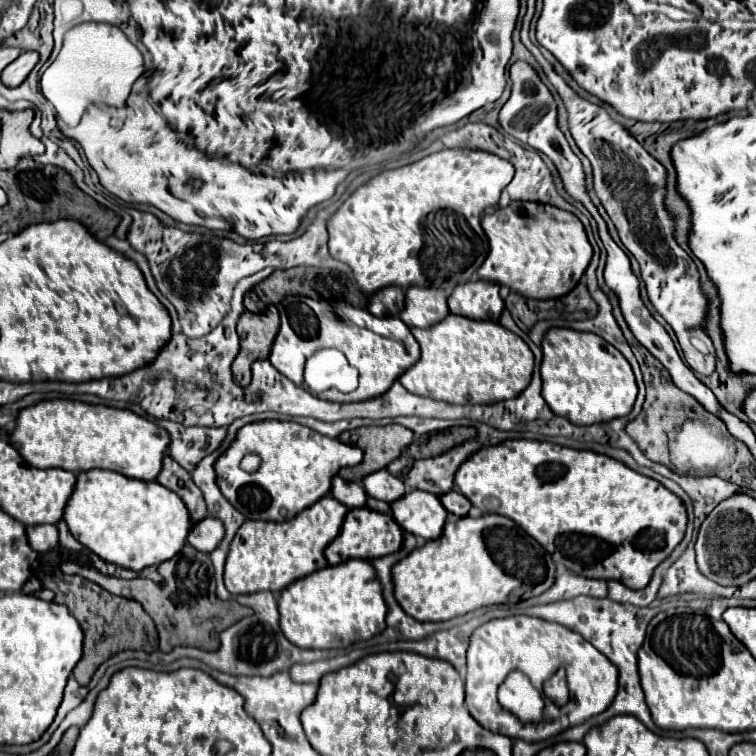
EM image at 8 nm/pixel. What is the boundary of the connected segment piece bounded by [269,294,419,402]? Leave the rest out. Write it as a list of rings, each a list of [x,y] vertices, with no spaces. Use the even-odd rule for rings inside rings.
[[[287,296],[279,302],[281,328],[273,342],[269,362],[287,376],[293,384],[303,386],[303,364],[307,356],[311,356],[319,348],[337,348],[341,350],[349,364],[359,370],[359,386],[357,390],[343,394],[327,390],[319,394],[323,400],[331,402],[361,402],[375,396],[381,396],[389,390],[389,386],[403,374],[403,370],[411,368],[419,360],[419,344],[411,336],[407,324],[399,316],[377,318],[369,314],[369,310],[355,306],[330,306],[329,302],[319,302],[307,296]]]

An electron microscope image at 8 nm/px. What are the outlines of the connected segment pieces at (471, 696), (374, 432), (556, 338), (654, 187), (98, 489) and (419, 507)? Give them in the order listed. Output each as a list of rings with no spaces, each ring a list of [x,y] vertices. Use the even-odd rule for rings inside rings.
[[[507,616],[495,618],[481,624],[469,638],[467,648],[467,676],[465,676],[465,706],[471,716],[487,730],[505,734],[513,740],[521,738],[527,742],[545,740],[559,734],[565,728],[577,726],[587,718],[603,712],[617,694],[617,668],[593,648],[579,632],[569,630],[567,626],[539,620],[533,616]],[[559,668],[565,668],[565,680],[571,694],[571,702],[559,708],[553,702],[547,702],[543,708],[543,722],[539,726],[519,726],[503,706],[499,706],[497,690],[499,682],[511,674],[511,670],[521,670],[527,674],[531,684],[543,694],[543,684]]]
[[[399,424],[367,426],[359,428],[357,434],[357,446],[363,450],[363,462],[359,466],[351,466],[351,478],[347,478],[349,482],[361,482],[363,476],[385,468],[413,440],[413,432]]]
[[[551,328],[541,348],[543,398],[557,416],[563,416],[579,426],[589,426],[627,416],[631,412],[637,398],[637,384],[631,364],[601,336],[571,328]]]
[[[527,18],[521,28],[521,40],[527,46],[527,50],[535,56],[535,60],[541,64],[543,72],[559,92],[569,112],[569,130],[581,152],[593,164],[595,192],[601,204],[605,206],[609,218],[613,220],[615,228],[619,230],[621,242],[637,258],[651,304],[675,332],[693,328],[703,330],[709,298],[703,294],[693,256],[685,252],[675,240],[675,218],[665,206],[667,170],[659,162],[655,162],[655,158],[621,124],[613,122],[605,108],[579,98],[565,84],[565,80],[555,74],[555,70],[543,58],[539,48],[531,44]]]
[[[89,470],[87,474],[77,474],[75,490],[67,500],[63,520],[67,522],[73,538],[81,542],[87,550],[97,554],[101,560],[131,570],[143,570],[147,566],[161,564],[163,560],[177,554],[179,548],[185,544],[191,528],[189,512],[173,490],[161,486],[159,482],[139,482],[135,478],[123,478],[121,474],[115,474],[111,470]]]
[[[411,490],[395,500],[391,512],[403,530],[421,536],[423,540],[439,538],[447,516],[439,498],[435,498],[435,494],[423,494],[421,490]]]

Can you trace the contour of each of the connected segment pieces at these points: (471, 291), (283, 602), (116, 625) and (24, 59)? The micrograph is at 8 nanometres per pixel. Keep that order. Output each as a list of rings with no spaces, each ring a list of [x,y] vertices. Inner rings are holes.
[[[477,280],[459,284],[447,298],[449,310],[453,314],[473,318],[473,320],[499,320],[503,310],[503,300],[499,296],[499,286],[493,282]]]
[[[347,560],[339,566],[325,566],[319,572],[307,574],[279,592],[277,598],[279,626],[285,638],[299,648],[347,648],[357,640],[369,640],[385,628],[387,606],[381,600],[381,586],[369,562]]]
[[[57,546],[55,550],[47,554],[39,554],[39,570],[35,576],[41,580],[43,588],[49,588],[55,592],[55,602],[65,604],[67,610],[71,610],[73,618],[79,618],[79,626],[83,626],[83,658],[77,662],[73,670],[73,678],[81,684],[87,686],[93,672],[97,670],[99,664],[103,664],[107,658],[121,650],[145,650],[145,652],[155,652],[159,648],[157,642],[157,630],[153,620],[143,612],[139,602],[125,600],[121,596],[115,596],[111,592],[101,590],[93,582],[85,580],[83,576],[77,574],[63,574],[61,572],[61,562],[75,562],[79,566],[91,566],[89,558],[79,552],[71,552],[67,548]]]
[[[23,52],[17,60],[13,60],[5,70],[3,70],[3,84],[5,86],[19,86],[27,74],[33,70],[33,66],[39,62],[39,54],[35,52]]]

